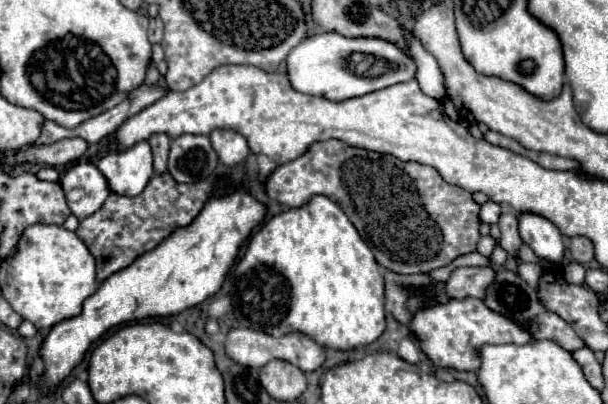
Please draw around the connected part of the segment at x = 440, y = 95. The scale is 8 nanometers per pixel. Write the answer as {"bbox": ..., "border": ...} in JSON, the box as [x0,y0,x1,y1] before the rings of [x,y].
{"bbox":[405,30,447,100],"border":[[[405,30],[405,36],[409,40],[409,46],[411,46],[411,56],[413,60],[417,62],[417,82],[421,86],[421,90],[431,96],[431,98],[437,98],[437,100],[443,100],[447,96],[445,92],[445,86],[443,86],[443,74],[437,66],[437,60],[423,50],[423,46],[411,36],[411,32]]]}

